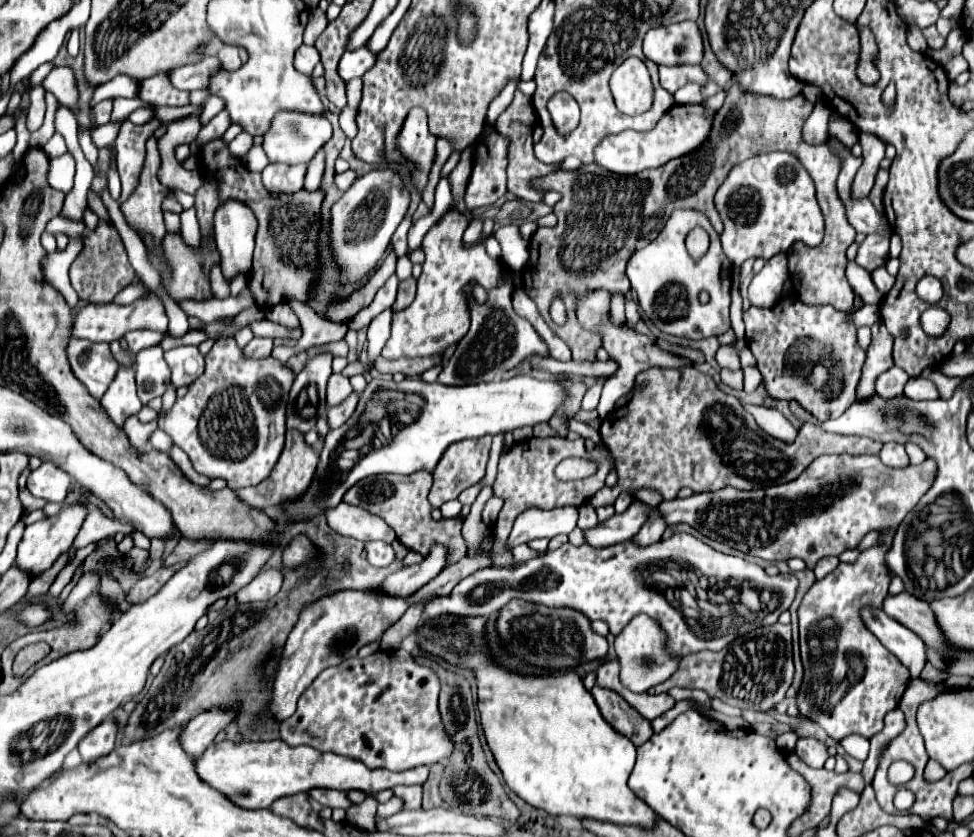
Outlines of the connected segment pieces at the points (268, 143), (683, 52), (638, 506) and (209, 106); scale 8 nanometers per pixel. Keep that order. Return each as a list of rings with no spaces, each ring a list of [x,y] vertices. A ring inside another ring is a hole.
[[[279,113],[275,115],[275,123],[271,125],[271,131],[267,131],[263,139],[263,149],[273,163],[309,163],[313,155],[331,139],[331,123],[325,119],[325,115],[311,117],[311,115],[291,115],[291,113]]]
[[[695,21],[661,25],[647,31],[643,39],[647,59],[663,65],[699,63],[703,57],[703,41]]]
[[[635,501],[625,513],[613,515],[607,521],[597,523],[597,527],[583,531],[585,533],[585,543],[591,547],[609,547],[619,541],[627,541],[635,537],[639,527],[643,527],[643,519],[651,513],[651,507],[647,507],[641,501]]]
[[[209,97],[207,101],[205,101],[205,109],[203,109],[203,119],[201,119],[201,123],[203,125],[207,125],[207,121],[211,121],[219,111],[223,111],[223,99],[221,97]]]

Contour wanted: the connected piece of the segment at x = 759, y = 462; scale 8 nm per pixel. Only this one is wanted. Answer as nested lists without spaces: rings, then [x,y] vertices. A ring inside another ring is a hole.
[[[691,365],[641,371],[635,377],[635,389],[633,399],[613,409],[601,423],[599,433],[605,447],[615,455],[619,483],[611,489],[597,491],[591,499],[593,507],[613,503],[619,493],[633,493],[633,489],[641,487],[659,491],[667,501],[675,499],[683,487],[691,487],[695,493],[717,491],[727,485],[737,489],[763,489],[793,481],[821,455],[875,455],[883,445],[867,437],[827,433],[815,423],[803,423],[795,441],[787,445],[761,431],[751,415],[743,411],[739,399],[723,393],[709,375],[699,373]],[[705,459],[713,463],[721,461],[723,471],[715,467],[699,473],[697,463]]]

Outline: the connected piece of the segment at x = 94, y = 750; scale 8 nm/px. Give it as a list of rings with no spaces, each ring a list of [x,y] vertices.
[[[109,715],[103,723],[91,729],[79,743],[79,753],[83,757],[83,763],[93,763],[95,759],[111,753],[115,749],[117,731],[119,731],[119,725],[113,715]]]

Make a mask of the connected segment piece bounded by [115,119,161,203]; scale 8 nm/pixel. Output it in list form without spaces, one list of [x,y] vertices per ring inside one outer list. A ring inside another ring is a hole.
[[[123,121],[119,135],[115,139],[117,147],[117,169],[121,175],[123,193],[119,197],[119,203],[123,203],[133,189],[139,183],[139,175],[143,169],[145,159],[145,141],[153,135],[153,131],[159,127],[159,121],[149,121],[145,125],[133,125],[131,121]]]

